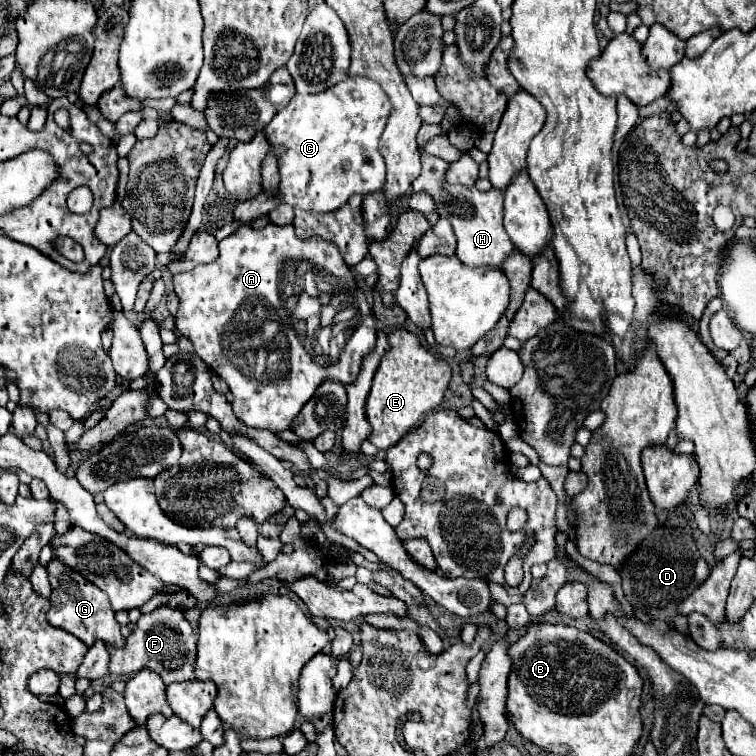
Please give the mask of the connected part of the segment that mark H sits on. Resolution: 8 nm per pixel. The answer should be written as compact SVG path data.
M421 157L421 173L413 181L413 191L429 191L437 199L437 211L447 217L457 235L457 257L469 267L501 267L501 263L513 253L513 243L503 227L503 193L497 189L481 193L479 189L467 189L461 185L447 185L443 181L447 161L439 157Z

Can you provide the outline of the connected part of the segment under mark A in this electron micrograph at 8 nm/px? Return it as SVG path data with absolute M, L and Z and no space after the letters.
M269 223L267 227L262 229L254 229L250 225L241 226L235 233L231 233L225 239L219 241L219 257L213 263L197 265L193 271L175 275L175 293L179 297L179 311L177 311L175 327L193 343L195 353L229 385L229 389L235 397L233 403L231 403L235 415L247 427L261 427L261 429L269 429L273 433L283 431L283 429L291 429L293 417L313 397L315 389L325 379L339 381L343 385L353 383L357 379L359 371L361 371L363 357L373 351L375 339L377 339L375 317L371 317L369 303L367 303L363 291L359 289L359 285L355 283L351 269L345 267L345 263L341 263L341 253L337 251L337 247L333 247L333 243L325 243L323 239L307 239L307 241L297 239L293 225L281 227L281 225Z

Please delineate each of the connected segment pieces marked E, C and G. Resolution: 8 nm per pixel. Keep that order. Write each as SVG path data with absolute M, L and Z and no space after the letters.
M395 329L389 333L389 343L391 349L381 359L365 403L365 415L373 427L369 441L381 451L399 443L417 425L421 415L437 409L451 381L451 367L447 361L429 353L411 331Z
M347 77L335 87L313 95L297 93L263 131L271 145L285 147L285 151L277 157L281 177L277 199L303 211L331 213L343 207L351 195L367 195L369 191L379 191L385 185L385 161L379 153L379 139L383 135L389 113L389 97L385 91L381 91L377 81L365 77Z
M51 559L51 563L47 565L47 571L53 583L53 599L51 599L51 609L47 613L47 619L53 627L75 635L89 647L97 639L111 643L115 647L125 645L125 639L119 631L119 623L115 621L115 613L111 609L109 597L99 587L93 587L93 583L89 583L85 577L77 575L75 571L69 571L69 567L65 567L65 563L61 563L59 559Z

